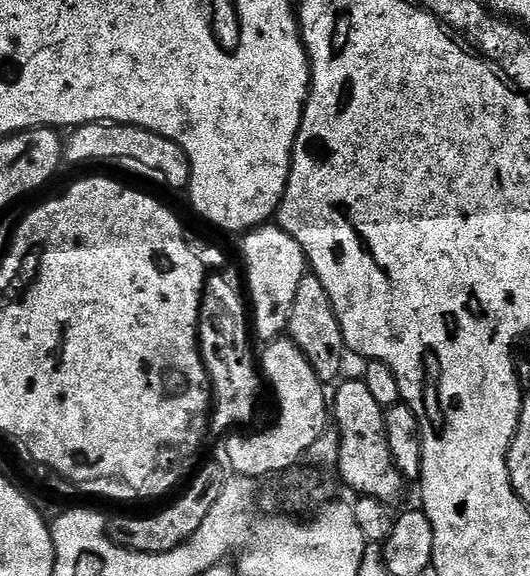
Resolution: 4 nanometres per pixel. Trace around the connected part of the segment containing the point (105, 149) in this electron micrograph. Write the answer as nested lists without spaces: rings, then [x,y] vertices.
[[[86,123],[74,128],[70,132],[71,136],[66,136],[63,145],[63,158],[71,163],[120,163],[123,167],[140,167],[143,171],[152,171],[155,175],[160,175],[173,190],[179,191],[188,186],[191,182],[191,166],[189,157],[173,141],[161,137],[152,131],[146,131],[140,127],[131,127],[128,123]]]

